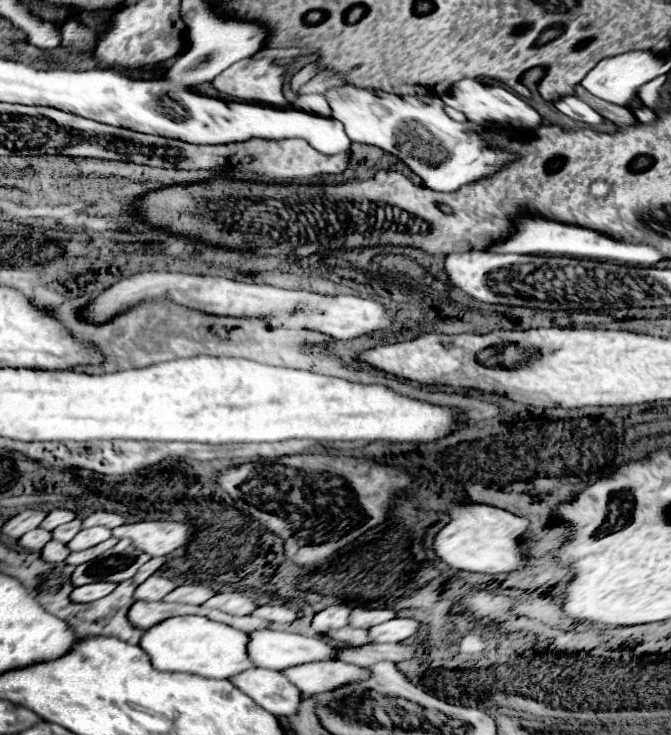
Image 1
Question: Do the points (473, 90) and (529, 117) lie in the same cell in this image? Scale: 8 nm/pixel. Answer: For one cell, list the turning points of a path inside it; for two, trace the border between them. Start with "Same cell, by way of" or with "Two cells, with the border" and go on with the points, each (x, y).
Same cell, by way of (515, 111)

